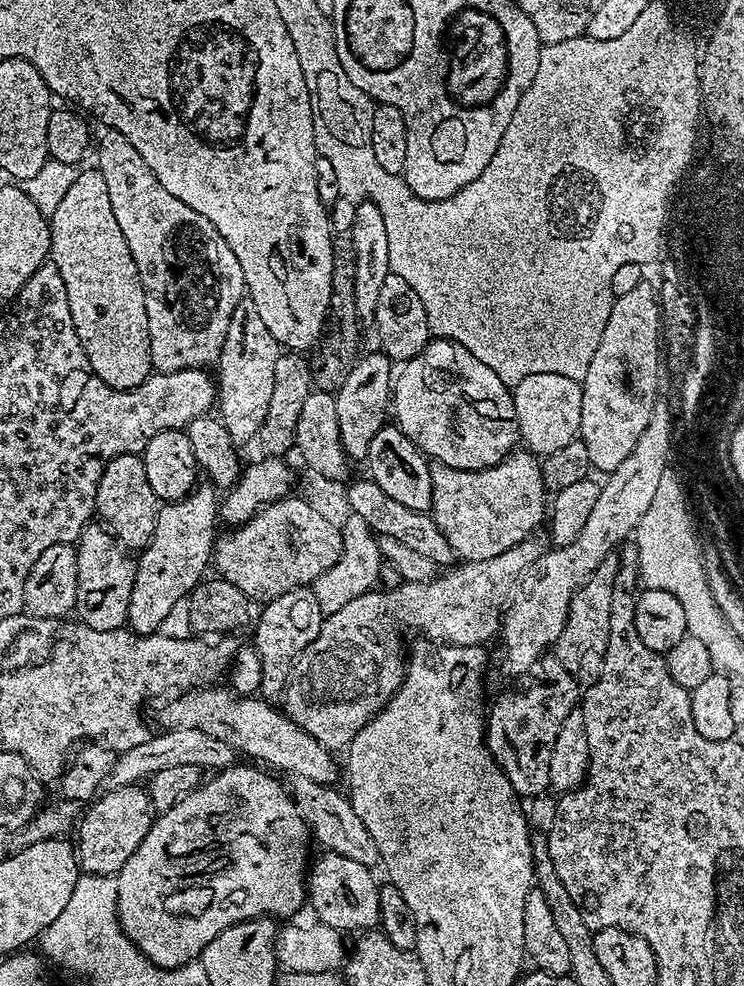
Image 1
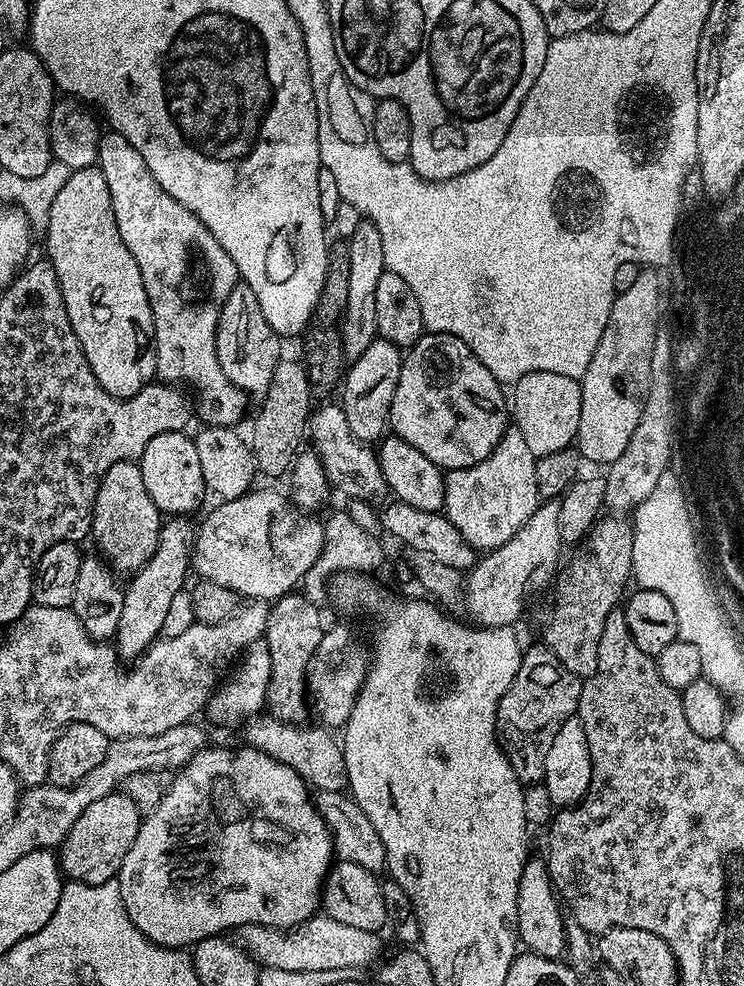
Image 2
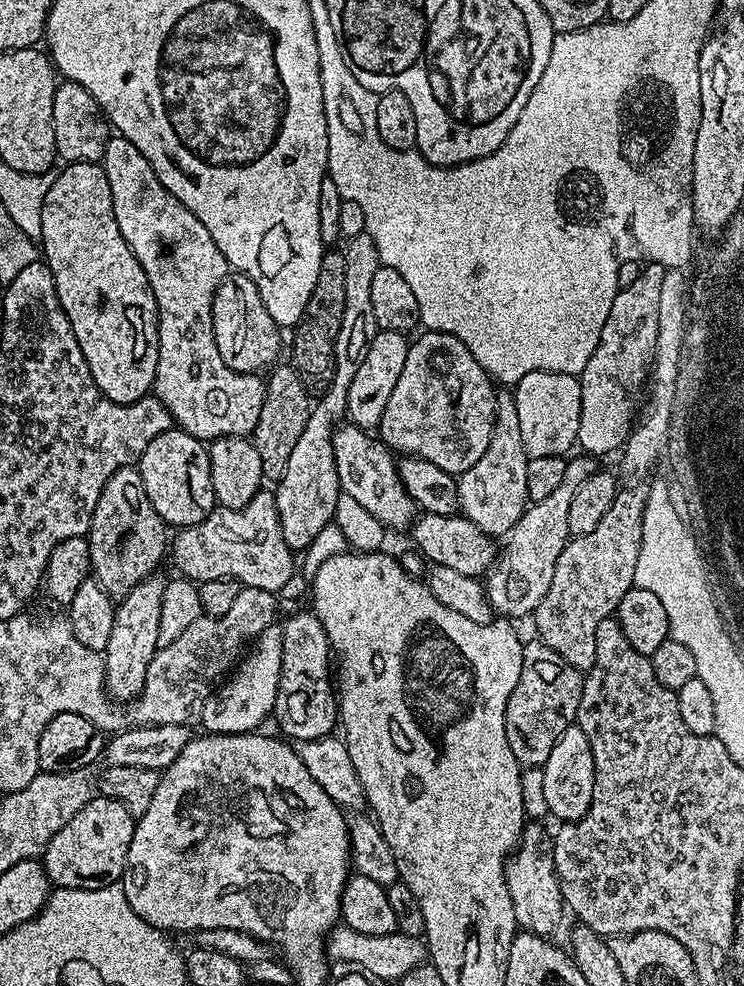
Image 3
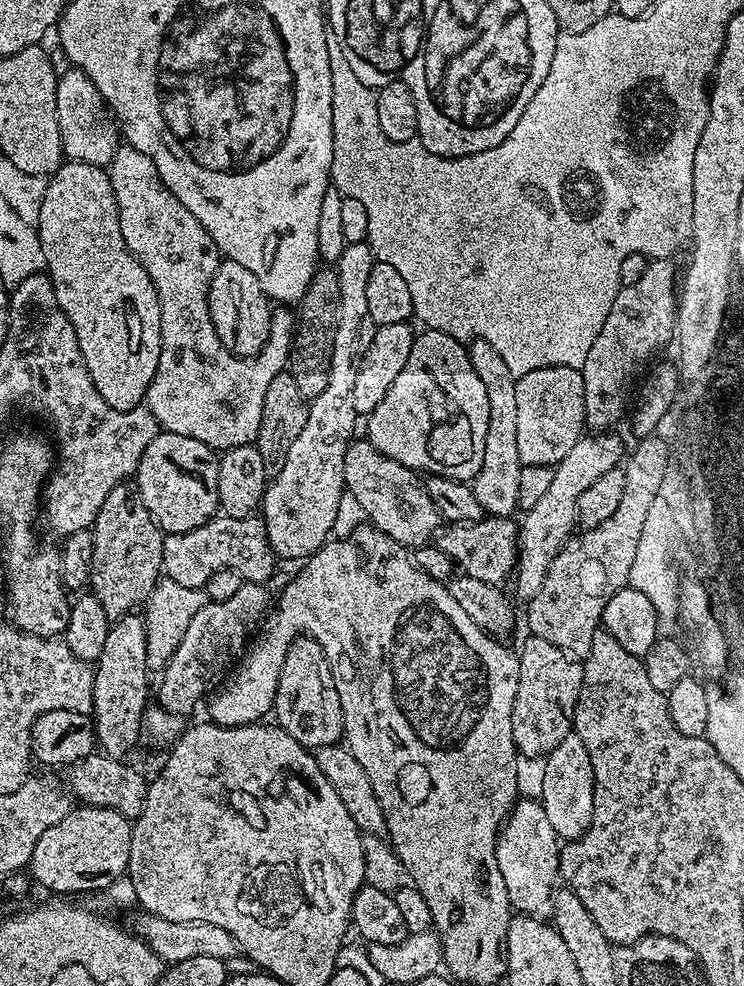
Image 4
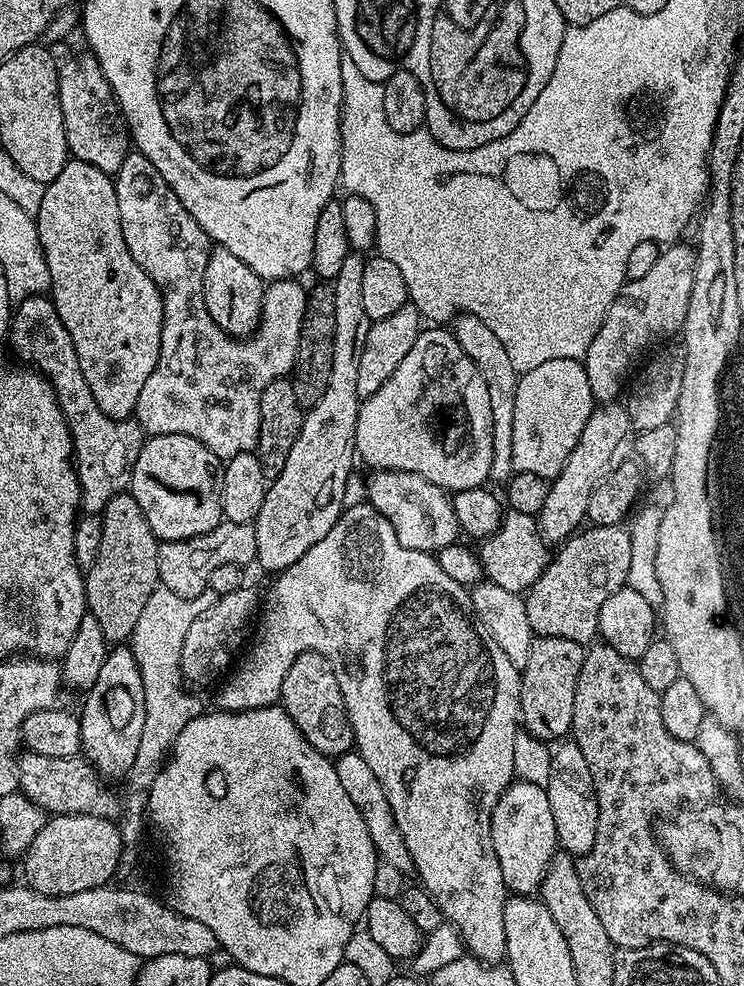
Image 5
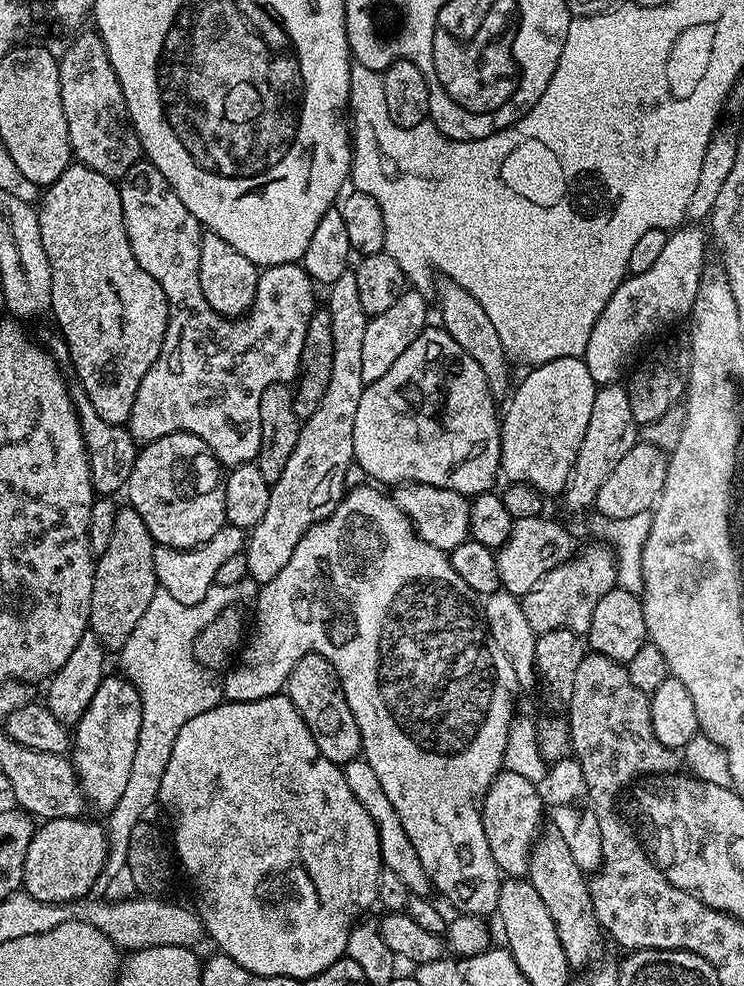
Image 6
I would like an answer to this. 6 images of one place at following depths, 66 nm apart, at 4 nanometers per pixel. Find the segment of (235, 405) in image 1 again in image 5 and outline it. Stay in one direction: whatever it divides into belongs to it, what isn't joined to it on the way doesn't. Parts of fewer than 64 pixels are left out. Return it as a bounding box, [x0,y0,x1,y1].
[204,246,266,338]

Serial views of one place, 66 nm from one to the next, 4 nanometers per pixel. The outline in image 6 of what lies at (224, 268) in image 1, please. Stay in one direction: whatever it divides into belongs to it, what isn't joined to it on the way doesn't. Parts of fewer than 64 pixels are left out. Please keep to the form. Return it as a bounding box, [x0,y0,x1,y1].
[118,158,318,470]

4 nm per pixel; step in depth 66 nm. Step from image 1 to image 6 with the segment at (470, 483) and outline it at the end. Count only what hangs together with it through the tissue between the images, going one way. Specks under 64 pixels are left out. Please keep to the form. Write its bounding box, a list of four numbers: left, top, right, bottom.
[439,278,510,398]

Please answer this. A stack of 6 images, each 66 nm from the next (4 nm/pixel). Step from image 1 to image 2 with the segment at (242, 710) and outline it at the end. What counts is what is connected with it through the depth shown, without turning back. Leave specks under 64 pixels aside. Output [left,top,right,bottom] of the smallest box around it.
[243,714,348,793]

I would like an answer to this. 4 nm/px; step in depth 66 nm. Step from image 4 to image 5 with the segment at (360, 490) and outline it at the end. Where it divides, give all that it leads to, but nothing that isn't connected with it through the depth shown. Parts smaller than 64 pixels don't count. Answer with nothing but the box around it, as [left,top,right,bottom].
[367,470,461,553]

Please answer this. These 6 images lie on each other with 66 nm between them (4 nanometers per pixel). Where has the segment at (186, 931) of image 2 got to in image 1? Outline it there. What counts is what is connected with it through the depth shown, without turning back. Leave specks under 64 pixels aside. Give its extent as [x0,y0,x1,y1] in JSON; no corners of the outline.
[120,762,310,968]

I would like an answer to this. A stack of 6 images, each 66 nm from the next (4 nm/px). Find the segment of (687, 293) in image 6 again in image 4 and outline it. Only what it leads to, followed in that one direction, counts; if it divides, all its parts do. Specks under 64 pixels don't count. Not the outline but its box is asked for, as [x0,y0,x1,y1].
[582,258,678,430]

